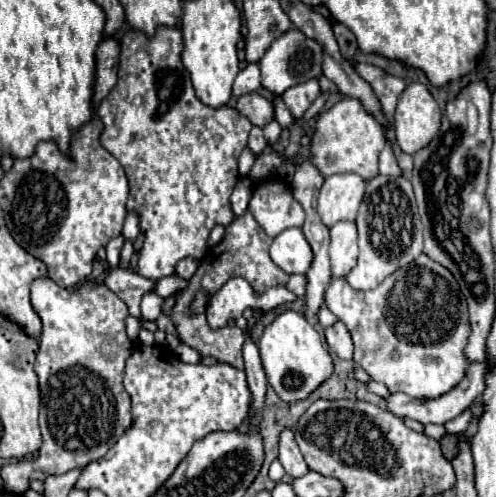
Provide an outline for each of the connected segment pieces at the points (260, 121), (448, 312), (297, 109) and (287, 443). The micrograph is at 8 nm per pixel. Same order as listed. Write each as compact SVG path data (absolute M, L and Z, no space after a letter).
M245 94L237 98L237 106L235 106L245 118L249 118L251 124L255 126L265 126L273 120L273 106L267 98L259 96L259 94Z
M419 254L411 264L385 278L375 290L357 292L351 290L343 278L335 278L325 292L325 304L351 332L355 344L353 360L375 382L383 382L391 392L405 392L413 398L437 398L459 384L465 376L469 364L463 358L463 346L467 346L471 332L467 300L463 298L453 274L427 254Z
M317 80L311 82L303 82L299 86L291 86L289 90L283 92L283 102L287 104L287 108L291 110L291 114L295 118L301 118L305 114L305 110L311 106L311 102L319 96L319 84Z
M283 430L281 432L281 440L279 440L279 462L283 464L285 472L291 474L293 478L301 478L309 472L309 466L303 460L303 454L299 452L297 442L293 440L293 432L291 430Z

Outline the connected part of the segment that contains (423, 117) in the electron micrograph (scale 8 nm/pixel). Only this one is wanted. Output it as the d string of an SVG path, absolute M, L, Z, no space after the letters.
M421 82L409 84L395 110L395 138L405 154L425 148L441 126L441 110Z

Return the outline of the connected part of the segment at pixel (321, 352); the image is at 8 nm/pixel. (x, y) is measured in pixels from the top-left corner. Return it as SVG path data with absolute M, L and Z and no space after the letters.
M287 310L279 314L263 332L259 340L261 362L267 374L269 384L277 392L277 396L285 402L305 400L313 390L317 390L325 380L333 376L333 358L327 348L321 344L319 332L307 318L299 312Z

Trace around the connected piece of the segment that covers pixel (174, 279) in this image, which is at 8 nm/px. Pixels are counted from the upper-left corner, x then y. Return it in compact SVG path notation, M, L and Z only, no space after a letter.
M173 274L173 276L167 276L167 278L157 280L155 292L157 292L159 296L165 296L165 298L167 298L167 296L179 292L179 290L185 290L187 286L189 286L189 280L185 280L185 278L181 278L181 276Z

